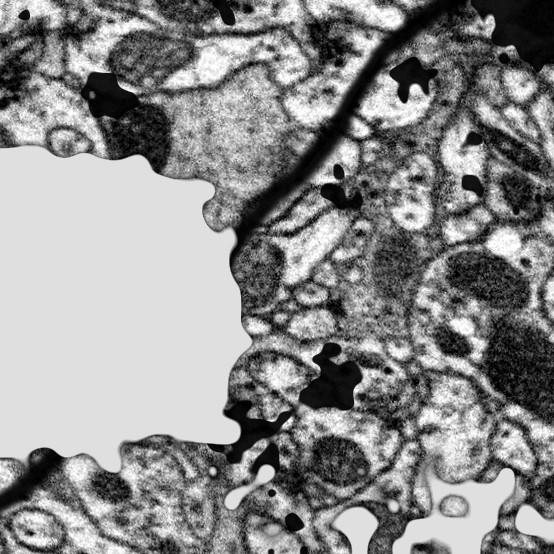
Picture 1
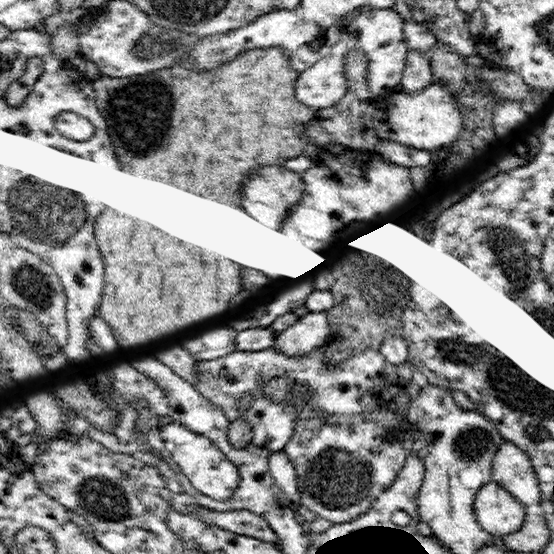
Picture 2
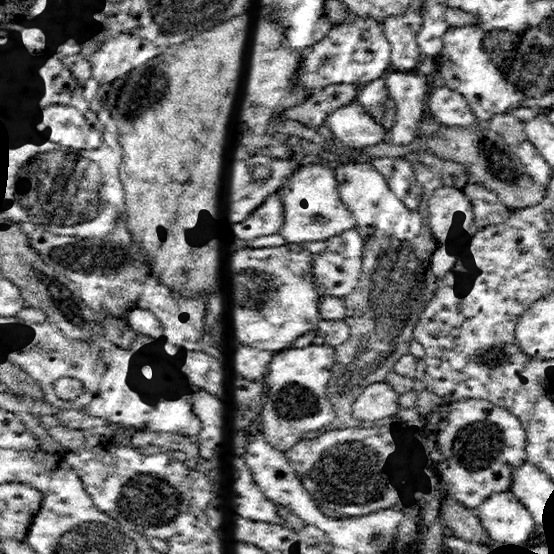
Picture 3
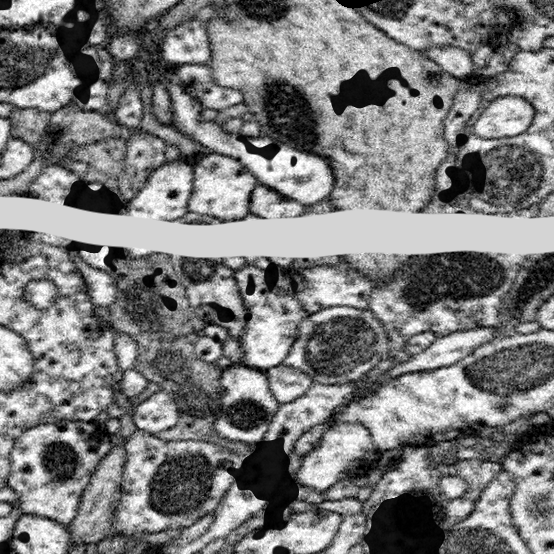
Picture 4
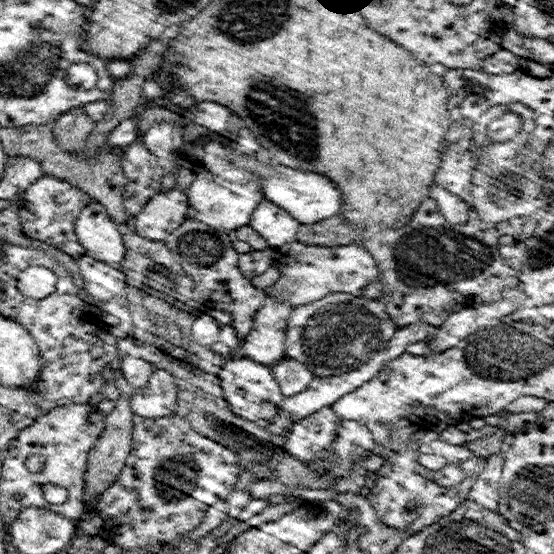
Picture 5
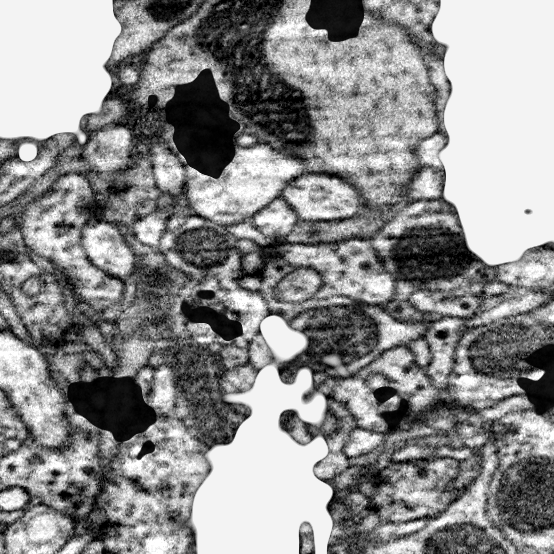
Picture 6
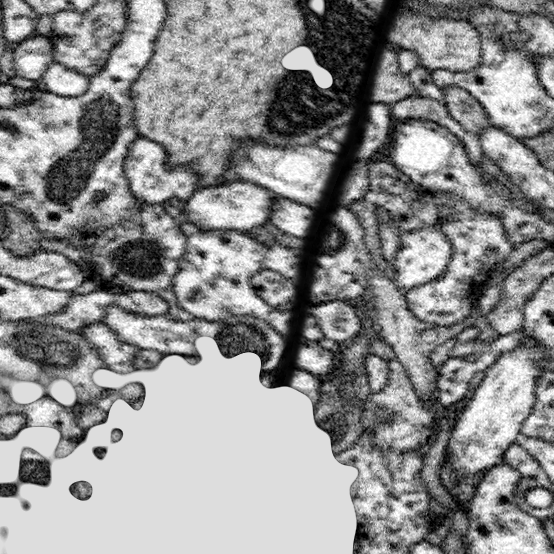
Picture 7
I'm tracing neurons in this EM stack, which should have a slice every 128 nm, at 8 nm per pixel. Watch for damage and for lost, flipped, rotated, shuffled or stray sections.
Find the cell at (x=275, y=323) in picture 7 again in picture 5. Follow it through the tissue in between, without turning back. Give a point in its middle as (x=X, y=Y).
(x=307, y=273)

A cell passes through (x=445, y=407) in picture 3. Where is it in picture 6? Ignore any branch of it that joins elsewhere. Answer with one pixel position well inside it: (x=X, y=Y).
(x=68, y=479)

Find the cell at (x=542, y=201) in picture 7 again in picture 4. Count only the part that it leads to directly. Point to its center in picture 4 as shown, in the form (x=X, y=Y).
(x=17, y=156)

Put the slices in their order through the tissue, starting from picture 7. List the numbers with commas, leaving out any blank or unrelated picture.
7, 6, 5, 4, 3, 2, 1

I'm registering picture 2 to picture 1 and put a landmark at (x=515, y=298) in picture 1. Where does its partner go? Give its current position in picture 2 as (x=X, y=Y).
(x=515, y=255)

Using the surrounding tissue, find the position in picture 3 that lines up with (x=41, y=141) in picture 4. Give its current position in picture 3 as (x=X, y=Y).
(x=501, y=153)

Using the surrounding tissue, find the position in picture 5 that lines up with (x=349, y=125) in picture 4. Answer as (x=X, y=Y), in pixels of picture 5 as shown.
(x=349, y=140)

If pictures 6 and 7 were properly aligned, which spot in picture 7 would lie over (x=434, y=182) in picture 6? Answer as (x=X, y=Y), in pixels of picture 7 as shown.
(x=130, y=185)

